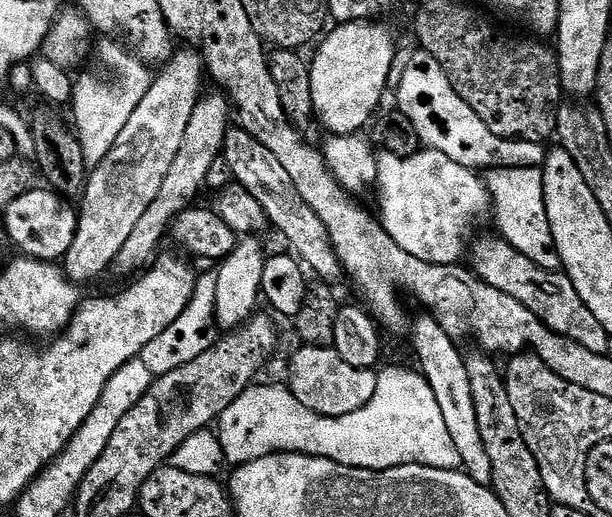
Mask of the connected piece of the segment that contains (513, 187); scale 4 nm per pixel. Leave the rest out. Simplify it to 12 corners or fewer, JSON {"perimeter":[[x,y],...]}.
{"perimeter":[[491,169],[499,237],[559,271],[543,169]]}

